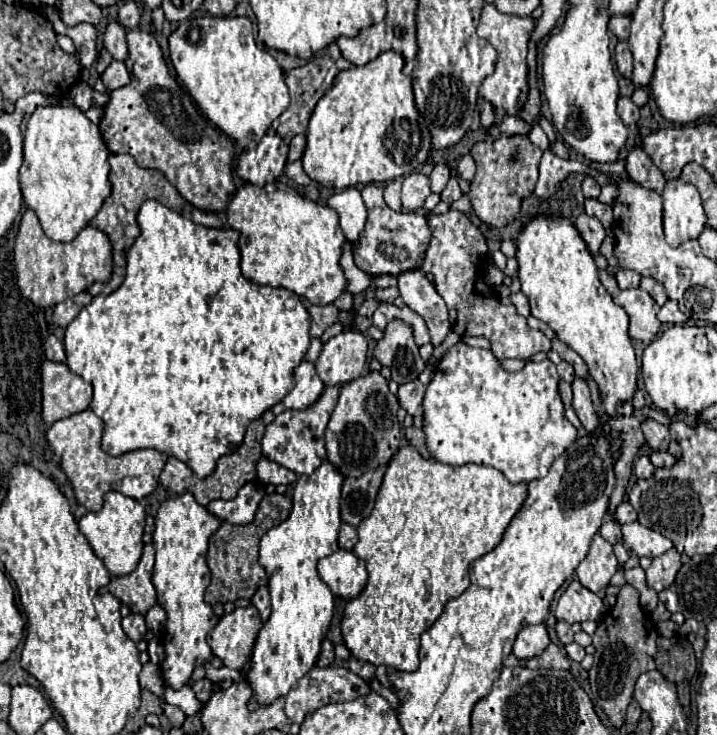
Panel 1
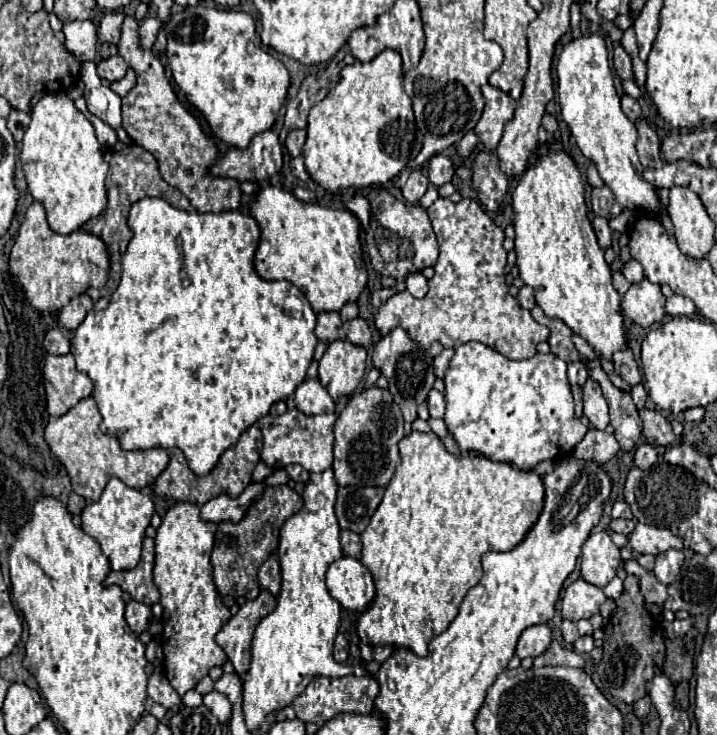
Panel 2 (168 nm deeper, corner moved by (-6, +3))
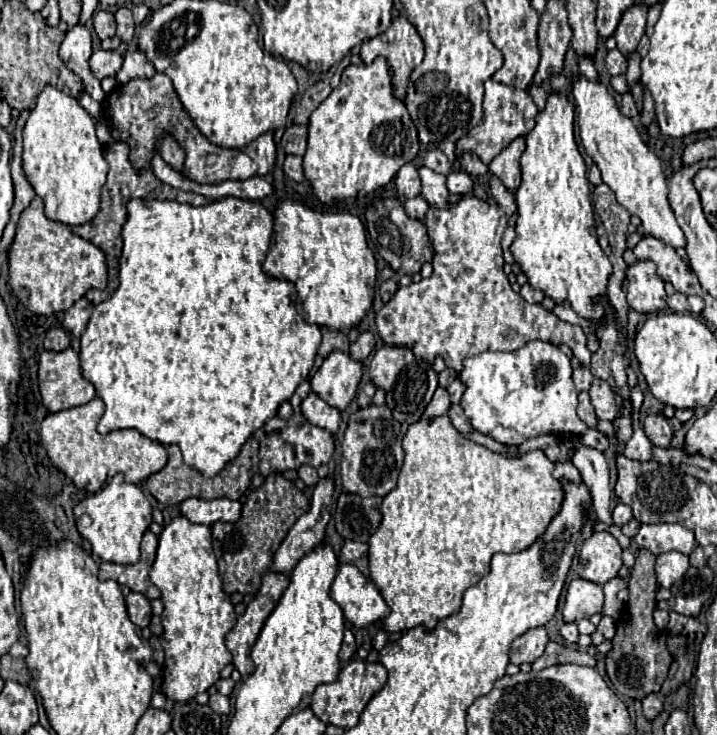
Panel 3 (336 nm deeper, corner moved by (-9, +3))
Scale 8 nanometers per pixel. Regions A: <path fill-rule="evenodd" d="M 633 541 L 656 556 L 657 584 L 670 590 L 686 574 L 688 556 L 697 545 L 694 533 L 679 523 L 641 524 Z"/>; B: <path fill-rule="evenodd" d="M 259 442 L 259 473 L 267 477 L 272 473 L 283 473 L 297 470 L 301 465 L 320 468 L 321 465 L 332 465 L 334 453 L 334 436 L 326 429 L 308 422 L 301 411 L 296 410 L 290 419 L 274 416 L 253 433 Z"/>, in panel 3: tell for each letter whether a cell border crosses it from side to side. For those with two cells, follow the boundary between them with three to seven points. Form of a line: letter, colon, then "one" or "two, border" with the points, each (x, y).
A: two, border (656, 556), (668, 550), (679, 550), (687, 556)
B: one

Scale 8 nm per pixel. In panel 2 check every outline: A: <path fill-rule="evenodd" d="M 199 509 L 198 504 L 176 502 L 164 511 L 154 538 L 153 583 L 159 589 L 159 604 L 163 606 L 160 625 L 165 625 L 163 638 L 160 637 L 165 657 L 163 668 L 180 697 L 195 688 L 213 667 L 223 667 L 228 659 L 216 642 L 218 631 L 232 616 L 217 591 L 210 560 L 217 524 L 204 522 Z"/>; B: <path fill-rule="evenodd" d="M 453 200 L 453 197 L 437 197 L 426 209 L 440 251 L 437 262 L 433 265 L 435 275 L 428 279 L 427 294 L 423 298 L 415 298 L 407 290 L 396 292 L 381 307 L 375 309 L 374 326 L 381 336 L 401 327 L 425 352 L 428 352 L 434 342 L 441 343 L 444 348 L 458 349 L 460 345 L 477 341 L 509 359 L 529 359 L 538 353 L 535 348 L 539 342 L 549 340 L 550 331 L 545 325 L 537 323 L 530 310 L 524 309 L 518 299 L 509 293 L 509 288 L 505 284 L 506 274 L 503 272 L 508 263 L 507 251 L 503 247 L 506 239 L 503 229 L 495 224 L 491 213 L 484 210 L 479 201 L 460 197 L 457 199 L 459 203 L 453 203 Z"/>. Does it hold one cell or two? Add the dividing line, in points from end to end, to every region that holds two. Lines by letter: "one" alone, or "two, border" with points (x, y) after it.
A: one
B: one

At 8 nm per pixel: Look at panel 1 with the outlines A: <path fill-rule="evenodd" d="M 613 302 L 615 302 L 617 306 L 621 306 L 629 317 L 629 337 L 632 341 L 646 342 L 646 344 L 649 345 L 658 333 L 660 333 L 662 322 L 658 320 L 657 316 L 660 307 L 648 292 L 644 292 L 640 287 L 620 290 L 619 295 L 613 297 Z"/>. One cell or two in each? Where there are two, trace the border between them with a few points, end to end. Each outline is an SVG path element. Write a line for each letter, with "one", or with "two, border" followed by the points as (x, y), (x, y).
A: one

